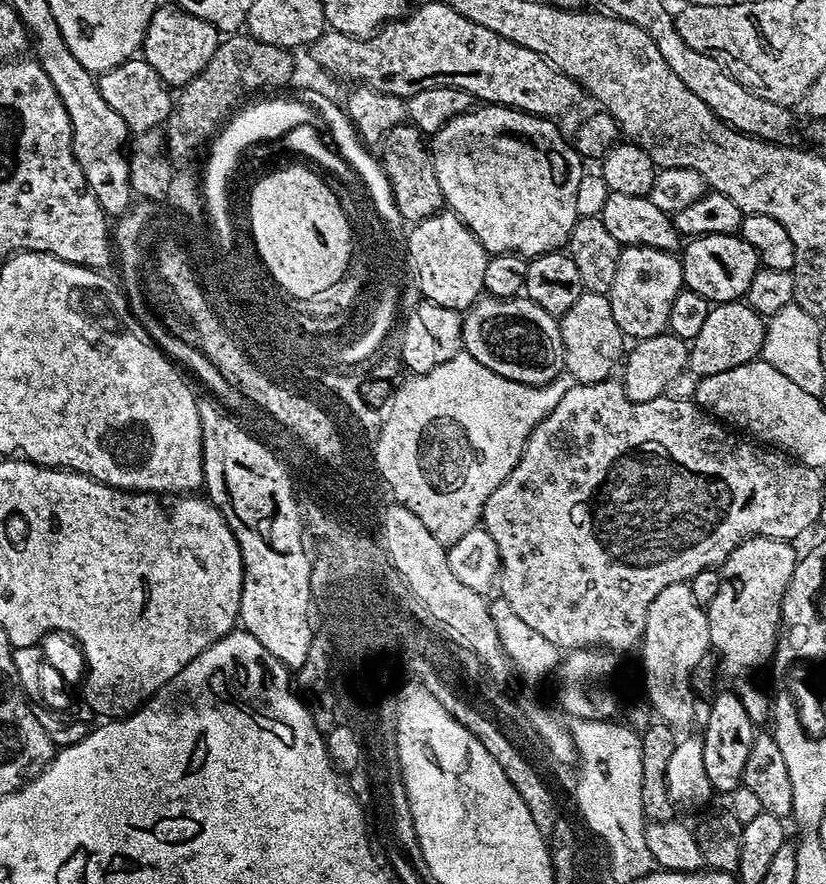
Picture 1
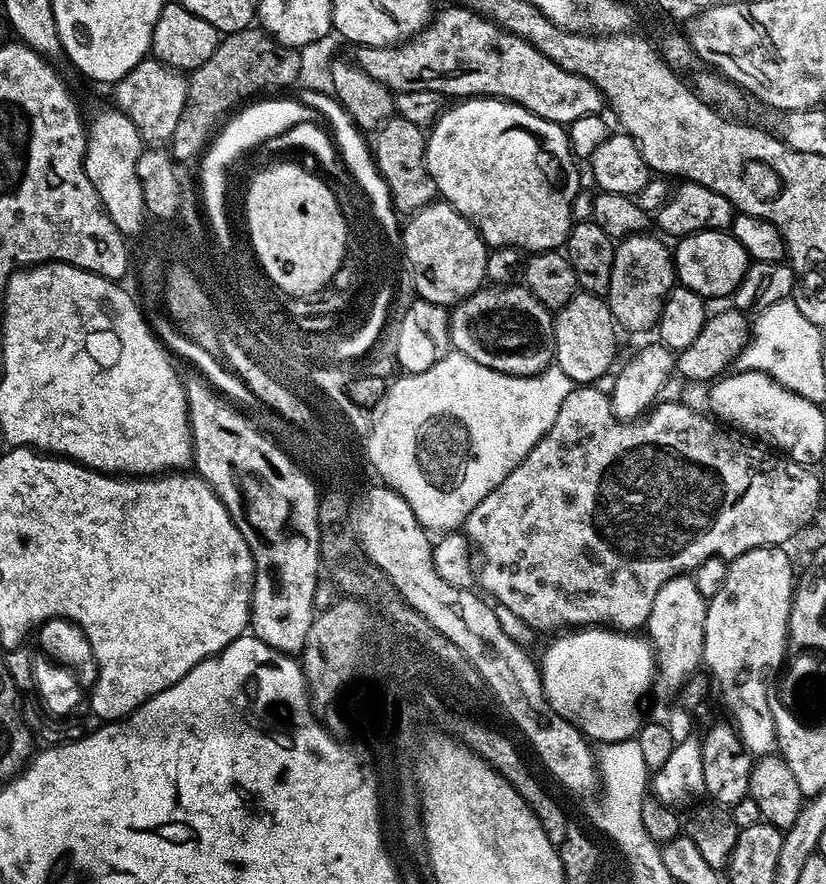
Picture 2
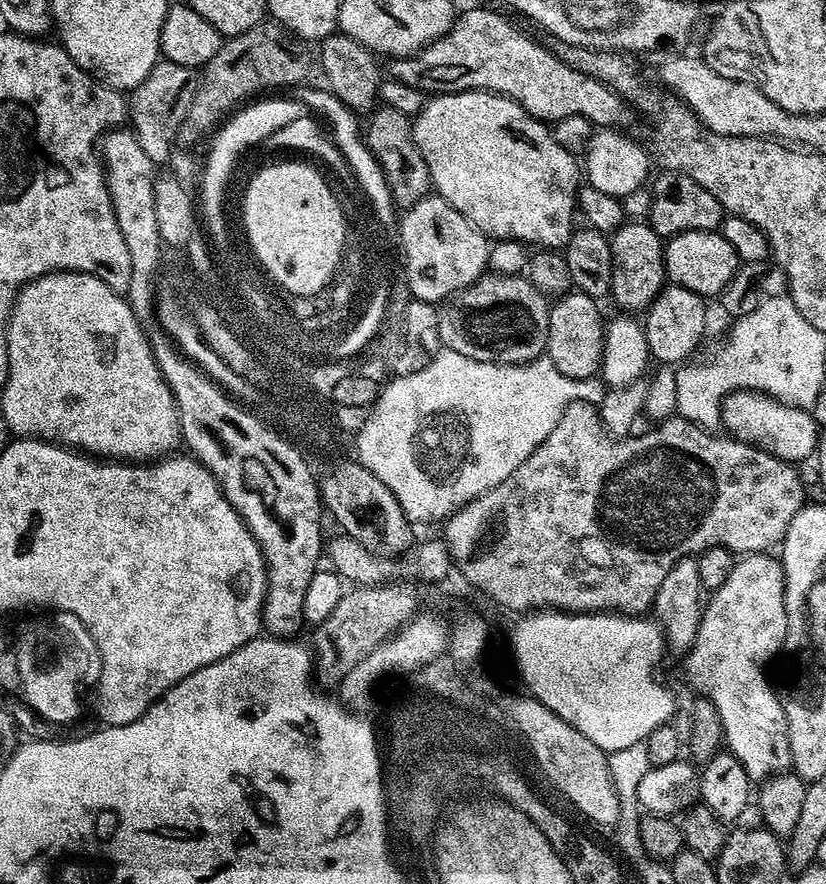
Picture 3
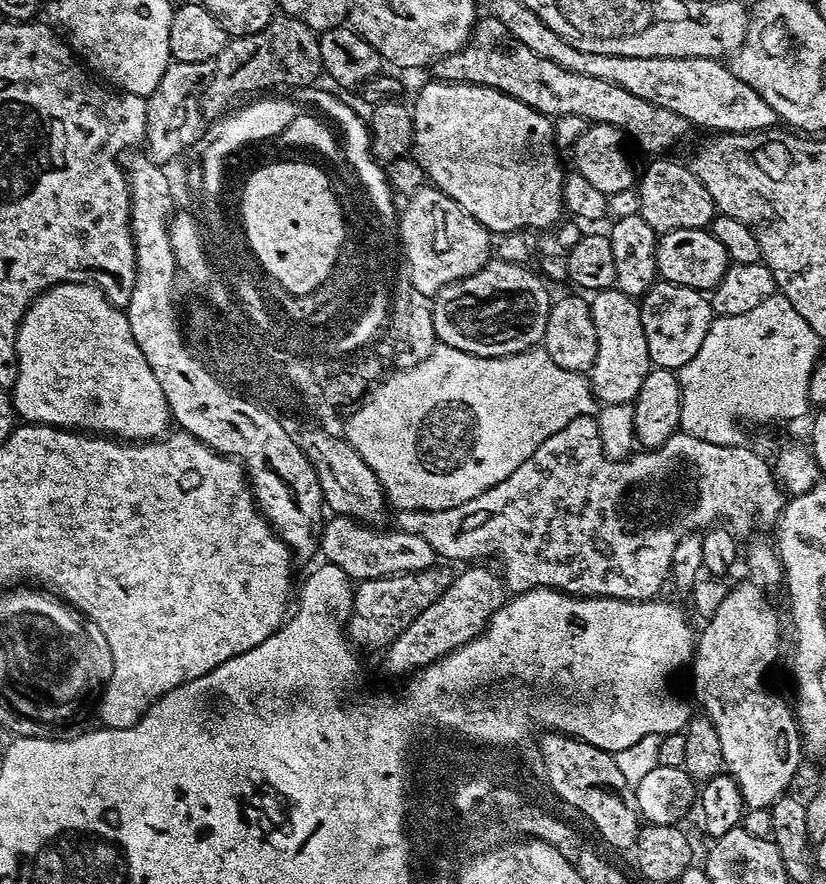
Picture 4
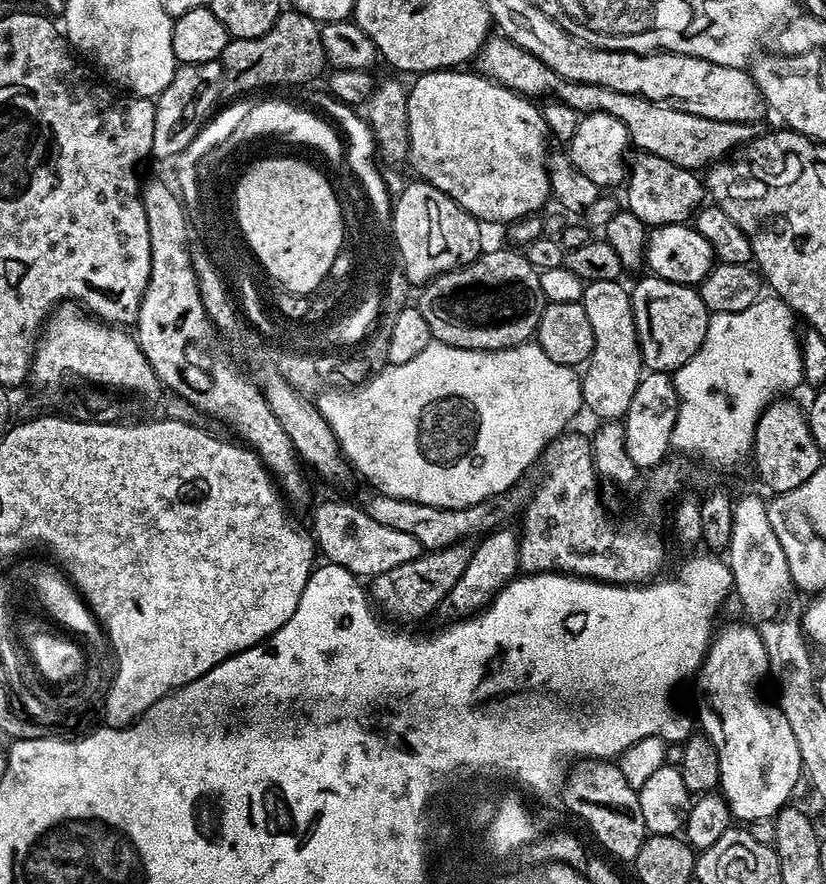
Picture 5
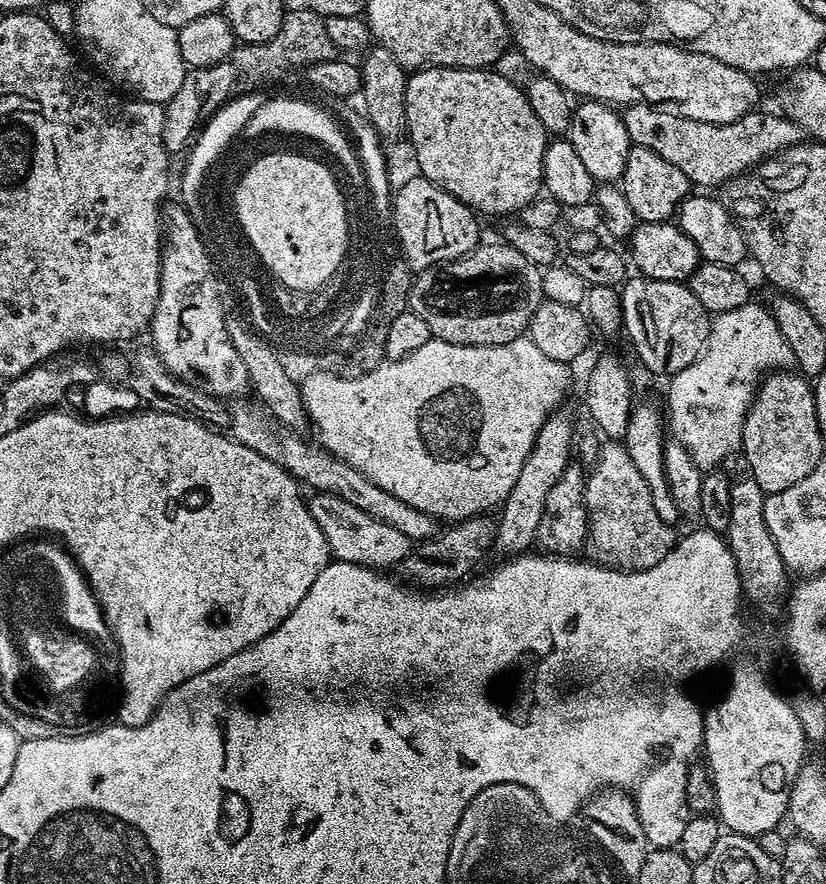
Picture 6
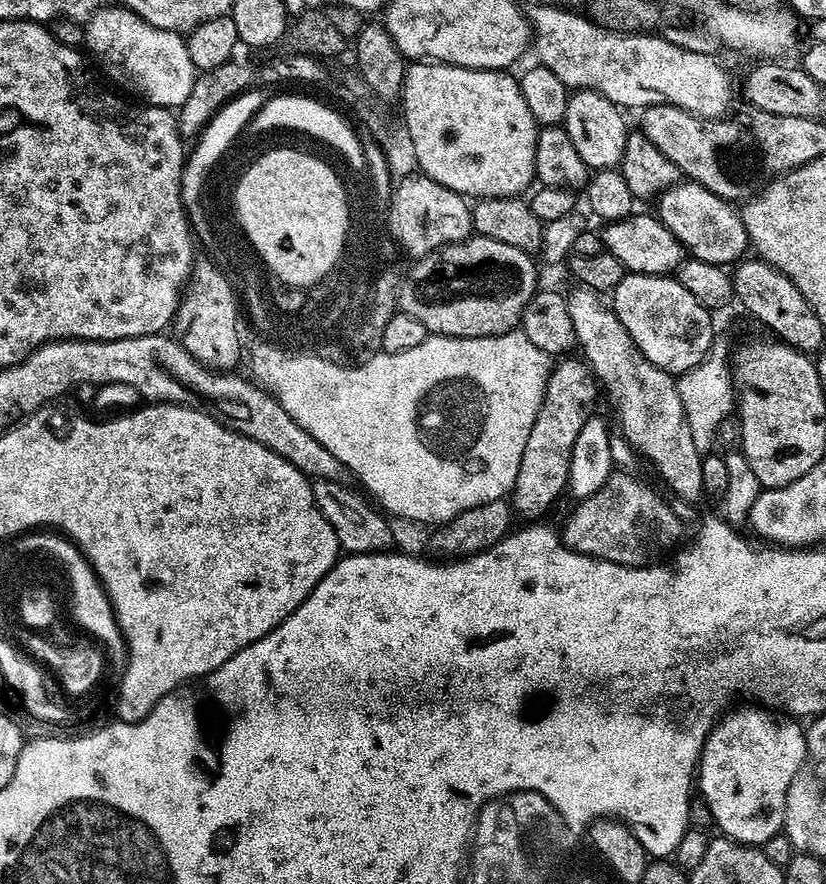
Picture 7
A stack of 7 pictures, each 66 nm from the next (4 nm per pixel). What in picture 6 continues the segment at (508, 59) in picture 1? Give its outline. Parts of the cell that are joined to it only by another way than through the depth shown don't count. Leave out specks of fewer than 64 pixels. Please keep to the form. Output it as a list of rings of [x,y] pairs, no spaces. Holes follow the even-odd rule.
[[[629,104],[622,115],[633,144],[646,146],[646,150],[654,150],[666,162],[678,166],[693,186],[701,184],[704,187],[701,189],[712,190],[715,184],[723,186],[736,176],[751,172],[777,152],[801,143],[802,129],[794,121],[783,114],[775,116],[772,112],[760,111],[750,111],[729,124],[698,122],[681,116],[679,111],[654,104]]]

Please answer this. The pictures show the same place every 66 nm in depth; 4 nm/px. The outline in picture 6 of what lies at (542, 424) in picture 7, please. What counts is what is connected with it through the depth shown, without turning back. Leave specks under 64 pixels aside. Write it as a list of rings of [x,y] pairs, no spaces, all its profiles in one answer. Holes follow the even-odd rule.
[[[553,410],[546,418],[542,430],[538,430],[538,438],[534,438],[534,446],[530,454],[526,454],[526,462],[522,462],[522,470],[518,474],[518,482],[510,490],[502,507],[496,523],[495,551],[501,552],[501,557],[511,558],[529,551],[528,547],[536,544],[538,522],[542,522],[542,514],[546,510],[546,498],[558,478],[570,466],[568,460],[574,456],[574,436],[572,440],[572,416],[564,410]]]

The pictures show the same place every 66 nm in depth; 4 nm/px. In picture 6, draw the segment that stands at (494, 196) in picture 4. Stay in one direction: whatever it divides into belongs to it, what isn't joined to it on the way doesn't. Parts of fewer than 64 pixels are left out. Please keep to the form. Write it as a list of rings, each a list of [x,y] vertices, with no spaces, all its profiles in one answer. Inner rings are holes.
[[[425,66],[413,71],[408,78],[406,86],[406,118],[408,127],[406,129],[407,139],[412,139],[412,148],[416,151],[416,164],[419,175],[425,176],[427,180],[432,180],[438,187],[444,188],[454,198],[471,208],[477,214],[485,212],[488,216],[504,216],[507,212],[519,213],[521,208],[525,208],[535,196],[541,195],[544,179],[542,178],[542,158],[544,149],[548,147],[549,137],[546,135],[542,122],[530,110],[530,102],[527,95],[516,84],[511,84],[504,76],[492,72],[496,70],[477,70],[475,68],[457,68],[455,66]]]

